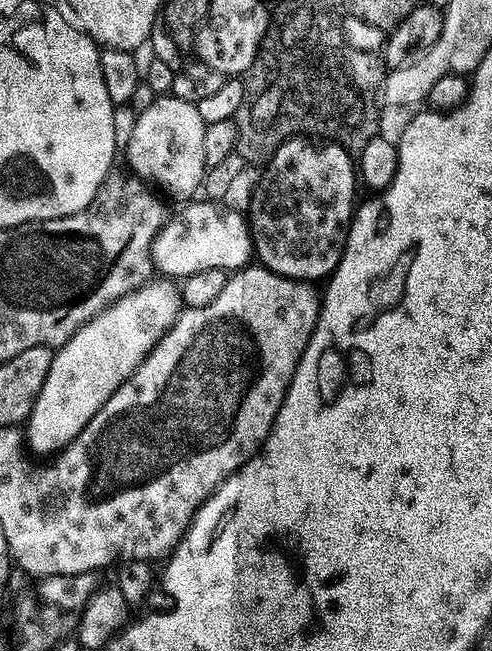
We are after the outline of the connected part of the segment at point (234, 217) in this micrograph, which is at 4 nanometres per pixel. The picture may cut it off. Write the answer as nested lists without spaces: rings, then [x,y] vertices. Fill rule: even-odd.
[[[188,202],[181,212],[167,217],[152,239],[152,262],[157,273],[168,278],[198,274],[198,270],[239,270],[253,259],[254,245],[247,219],[236,212],[223,212],[212,202]]]

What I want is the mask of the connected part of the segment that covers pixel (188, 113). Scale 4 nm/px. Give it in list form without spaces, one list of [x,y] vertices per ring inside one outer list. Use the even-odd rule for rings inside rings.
[[[171,94],[161,95],[146,111],[137,115],[126,149],[127,167],[145,185],[159,190],[165,197],[173,196],[179,202],[191,201],[195,197],[192,195],[201,191],[206,171],[202,152],[204,126],[204,120],[192,100],[180,100]]]

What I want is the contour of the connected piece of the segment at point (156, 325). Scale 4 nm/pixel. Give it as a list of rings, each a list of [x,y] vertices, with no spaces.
[[[153,278],[85,322],[65,344],[59,345],[52,357],[50,374],[46,374],[46,382],[42,382],[42,390],[26,421],[27,445],[52,452],[68,444],[98,414],[114,390],[136,373],[146,350],[165,336],[181,311],[179,287],[171,279]]]

